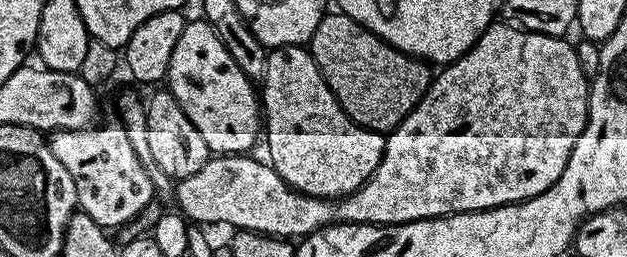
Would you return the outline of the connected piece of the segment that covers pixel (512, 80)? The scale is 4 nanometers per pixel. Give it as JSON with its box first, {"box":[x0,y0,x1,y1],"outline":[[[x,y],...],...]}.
{"box":[175,20,590,240],"outline":[[[498,20],[488,27],[476,40],[476,44],[464,56],[460,56],[456,61],[449,63],[445,68],[437,71],[436,77],[431,81],[428,92],[416,104],[416,108],[389,134],[385,135],[386,147],[382,153],[380,164],[376,172],[362,187],[356,192],[352,192],[343,198],[317,198],[302,194],[294,190],[274,171],[273,166],[265,161],[257,162],[246,154],[227,154],[225,156],[212,156],[200,168],[200,172],[195,172],[193,176],[177,179],[175,188],[175,198],[177,209],[183,218],[194,224],[201,224],[203,227],[210,226],[234,226],[235,231],[251,230],[257,234],[267,234],[273,238],[285,238],[287,240],[301,240],[309,234],[315,234],[318,230],[323,230],[325,226],[333,226],[335,222],[351,222],[352,224],[372,224],[373,226],[395,226],[404,224],[412,220],[428,220],[429,218],[443,218],[449,214],[463,214],[473,210],[491,210],[497,206],[507,206],[513,202],[526,202],[530,198],[535,198],[543,194],[556,180],[560,180],[560,172],[568,164],[568,156],[572,156],[572,148],[584,132],[586,120],[590,116],[590,82],[586,73],[580,68],[578,51],[573,45],[566,43],[567,39],[553,34],[537,34],[531,30],[521,29],[513,24]]]}

